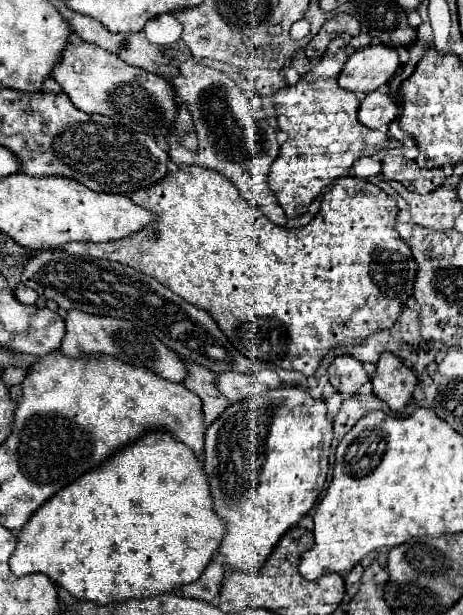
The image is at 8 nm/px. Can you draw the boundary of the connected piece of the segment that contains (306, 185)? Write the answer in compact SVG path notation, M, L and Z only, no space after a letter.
M342 36L330 40L324 56L302 76L294 86L286 86L272 94L278 128L288 134L278 158L268 174L268 188L278 196L280 206L288 218L300 216L308 210L310 202L336 178L344 176L360 156L370 156L382 148L400 146L394 138L380 130L372 130L358 122L358 96L336 84L340 68L348 60L346 42Z

